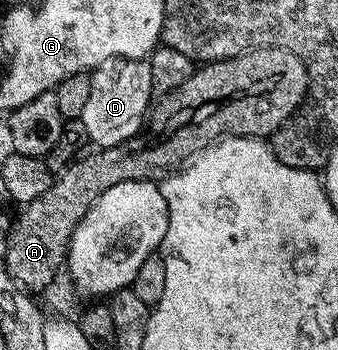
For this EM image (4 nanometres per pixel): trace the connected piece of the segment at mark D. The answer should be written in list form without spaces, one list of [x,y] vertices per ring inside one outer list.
[[[114,58],[111,62],[104,62],[96,67],[91,79],[90,97],[87,100],[86,109],[82,111],[82,116],[78,119],[82,124],[86,124],[89,143],[100,148],[127,143],[127,138],[132,138],[139,132],[140,125],[144,122],[144,113],[147,112],[152,98],[154,99],[152,73],[147,61],[135,58]]]

